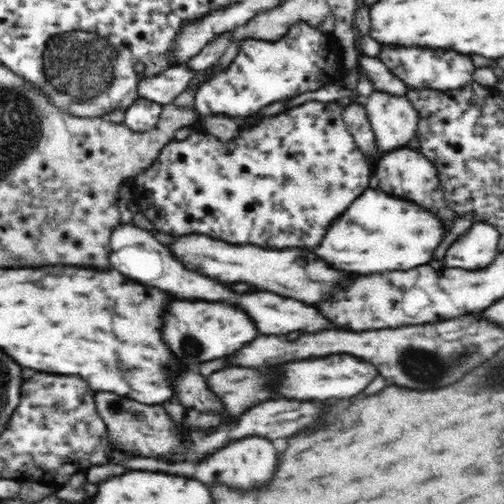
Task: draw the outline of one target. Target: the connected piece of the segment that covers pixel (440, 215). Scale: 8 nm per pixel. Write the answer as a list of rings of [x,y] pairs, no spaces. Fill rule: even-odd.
[[[407,144],[403,147],[394,147],[381,153],[376,168],[374,174],[379,179],[379,188],[390,192],[390,195],[394,194],[395,197],[404,198],[404,200],[424,208],[430,214],[434,214],[434,218],[440,222],[440,228],[442,228],[444,236],[452,232],[454,222],[459,217],[458,211],[446,199],[446,195],[444,195],[446,189],[440,181],[438,167],[434,165],[434,161],[426,153],[422,153],[420,149],[410,148]]]

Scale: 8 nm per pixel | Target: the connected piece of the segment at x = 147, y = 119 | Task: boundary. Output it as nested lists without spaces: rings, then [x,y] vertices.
[[[140,97],[123,114],[122,123],[137,133],[150,132],[160,122],[164,105],[146,97]]]

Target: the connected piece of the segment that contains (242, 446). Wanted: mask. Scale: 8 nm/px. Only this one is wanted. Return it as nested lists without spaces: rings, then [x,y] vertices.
[[[246,435],[244,438],[230,442],[217,454],[210,456],[210,462],[200,462],[198,466],[178,466],[178,470],[166,470],[168,474],[180,474],[180,476],[192,476],[202,482],[210,478],[210,474],[218,474],[218,478],[226,478],[226,482],[238,482],[238,486],[250,486],[250,482],[262,482],[260,478],[266,478],[270,470],[274,468],[274,454],[276,448],[270,437],[266,435]]]

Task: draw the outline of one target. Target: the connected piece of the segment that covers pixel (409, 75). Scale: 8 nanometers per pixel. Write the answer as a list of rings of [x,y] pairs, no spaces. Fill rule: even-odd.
[[[382,47],[379,60],[388,66],[390,71],[400,76],[408,83],[408,87],[434,87],[440,90],[456,90],[468,86],[474,81],[474,66],[471,58],[464,58],[460,54],[450,54],[445,50],[432,50],[430,48],[396,49]]]

